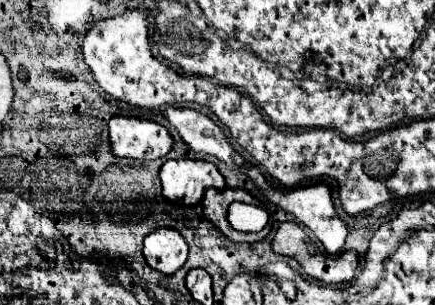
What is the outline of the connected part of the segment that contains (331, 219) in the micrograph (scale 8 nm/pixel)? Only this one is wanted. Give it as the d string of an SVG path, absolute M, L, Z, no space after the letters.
M267 181L267 197L269 197L269 201L273 201L281 209L285 209L287 213L295 215L299 223L307 225L315 233L315 237L325 245L327 253L337 253L343 247L345 237L347 237L347 225L341 221L341 217L335 211L329 185L317 183L317 185L309 185L309 187L297 187L297 189L293 189L293 193L285 193Z

